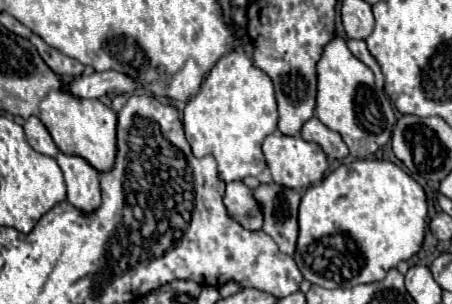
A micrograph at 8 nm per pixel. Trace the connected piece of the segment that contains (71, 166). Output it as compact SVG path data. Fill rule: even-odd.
M58 153L56 157L62 173L64 173L64 181L66 181L66 189L68 189L68 203L72 203L78 211L82 213L92 213L102 205L102 189L100 189L100 175L96 169L92 169L82 157L74 157L74 155L64 155Z

